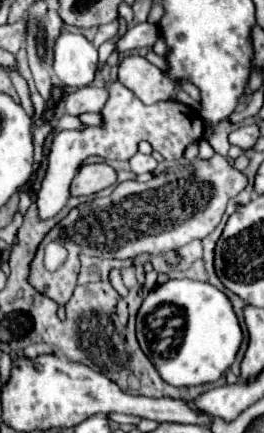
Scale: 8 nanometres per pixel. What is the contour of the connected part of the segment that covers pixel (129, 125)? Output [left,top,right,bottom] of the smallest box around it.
[39,82,205,218]

